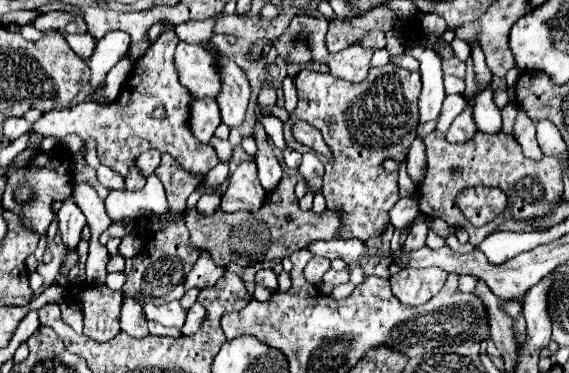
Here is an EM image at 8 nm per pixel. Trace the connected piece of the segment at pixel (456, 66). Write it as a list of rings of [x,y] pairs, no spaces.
[[[449,58],[449,60],[443,60],[443,68],[445,72],[453,74],[453,76],[459,76],[459,78],[465,78],[465,62],[461,62],[459,58]]]

